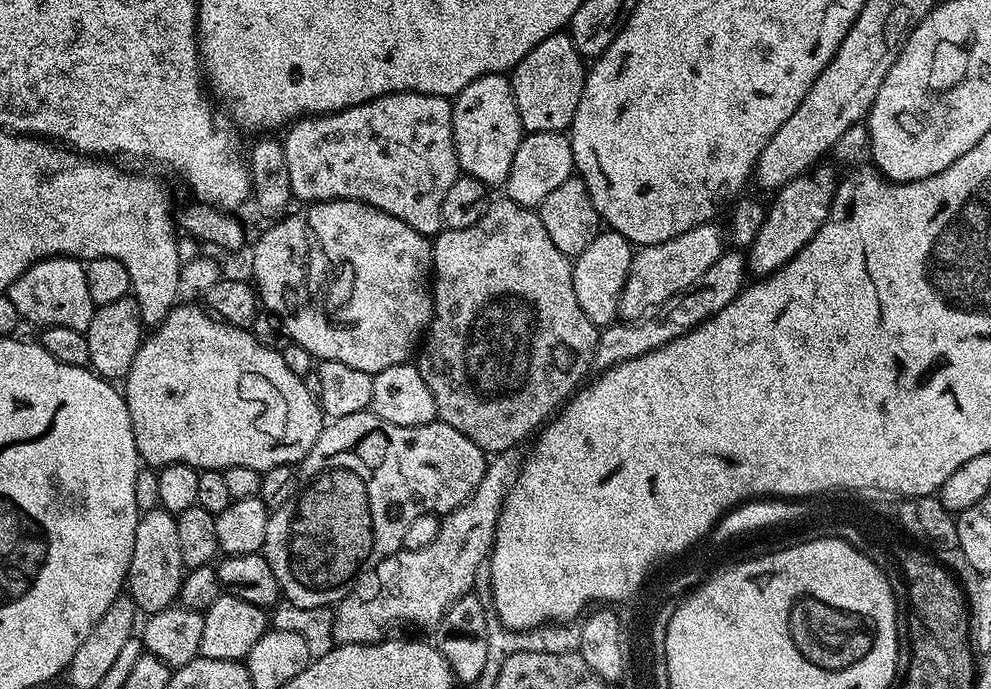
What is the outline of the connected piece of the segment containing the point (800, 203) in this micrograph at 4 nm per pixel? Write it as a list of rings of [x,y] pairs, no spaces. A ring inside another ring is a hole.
[[[813,167],[807,174],[794,178],[775,193],[776,201],[767,205],[762,226],[746,256],[753,277],[763,278],[787,264],[790,258],[794,258],[794,254],[798,254],[798,250],[802,250],[802,246],[806,246],[806,242],[814,238],[828,217],[838,175],[834,169],[824,167]]]

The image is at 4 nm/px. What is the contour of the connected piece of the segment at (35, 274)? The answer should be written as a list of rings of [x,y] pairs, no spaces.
[[[53,258],[38,260],[34,266],[27,268],[20,277],[9,286],[6,295],[14,302],[21,321],[37,324],[37,329],[43,330],[50,326],[70,326],[70,330],[87,333],[94,305],[90,298],[90,290],[86,290],[86,274],[84,264],[71,258]]]

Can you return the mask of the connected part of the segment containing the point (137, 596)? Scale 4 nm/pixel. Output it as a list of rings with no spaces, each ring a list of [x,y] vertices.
[[[161,506],[153,507],[141,515],[138,530],[134,530],[134,554],[130,558],[130,570],[126,581],[131,599],[136,601],[137,609],[144,614],[161,612],[173,607],[177,603],[180,587],[184,585],[186,575],[182,552],[178,550],[176,516]]]

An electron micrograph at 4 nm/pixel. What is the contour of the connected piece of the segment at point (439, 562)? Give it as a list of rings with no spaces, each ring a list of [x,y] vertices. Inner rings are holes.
[[[486,476],[479,487],[476,488],[476,492],[471,496],[466,503],[462,506],[458,506],[454,511],[447,513],[440,521],[440,529],[438,530],[438,536],[434,538],[434,542],[430,542],[428,546],[422,546],[421,548],[404,548],[399,552],[390,554],[385,558],[381,564],[376,565],[374,569],[374,575],[376,575],[376,589],[373,590],[372,596],[368,596],[363,600],[362,597],[356,596],[357,594],[349,594],[335,605],[334,612],[336,616],[331,617],[332,622],[332,638],[337,645],[341,644],[379,644],[381,640],[386,640],[395,637],[397,634],[412,634],[415,628],[432,628],[432,630],[439,629],[442,618],[446,614],[446,610],[450,607],[455,600],[462,598],[466,593],[473,591],[474,585],[472,583],[476,580],[476,575],[480,572],[480,567],[485,567],[486,557],[491,549],[492,539],[495,536],[497,518],[500,516],[501,506],[504,504],[504,499],[507,496],[510,480],[509,477]]]

